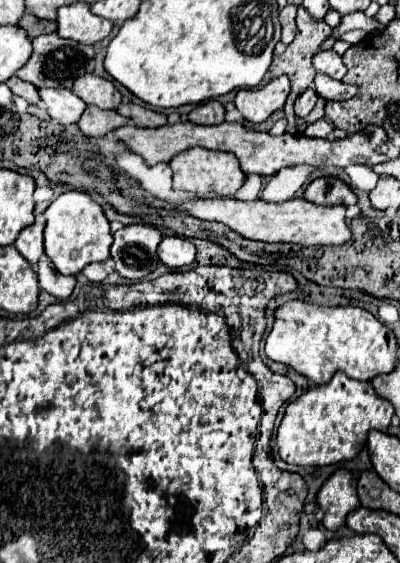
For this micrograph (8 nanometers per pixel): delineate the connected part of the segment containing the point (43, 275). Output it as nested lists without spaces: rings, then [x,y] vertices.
[[[46,255],[38,261],[36,273],[38,273],[40,289],[48,291],[50,295],[54,295],[54,297],[58,297],[58,299],[62,299],[62,301],[72,295],[72,289],[74,289],[76,279],[74,279],[72,275],[66,277],[66,275],[62,275],[62,273],[58,273],[58,271],[52,267],[52,263],[50,263],[50,259],[48,259]]]

